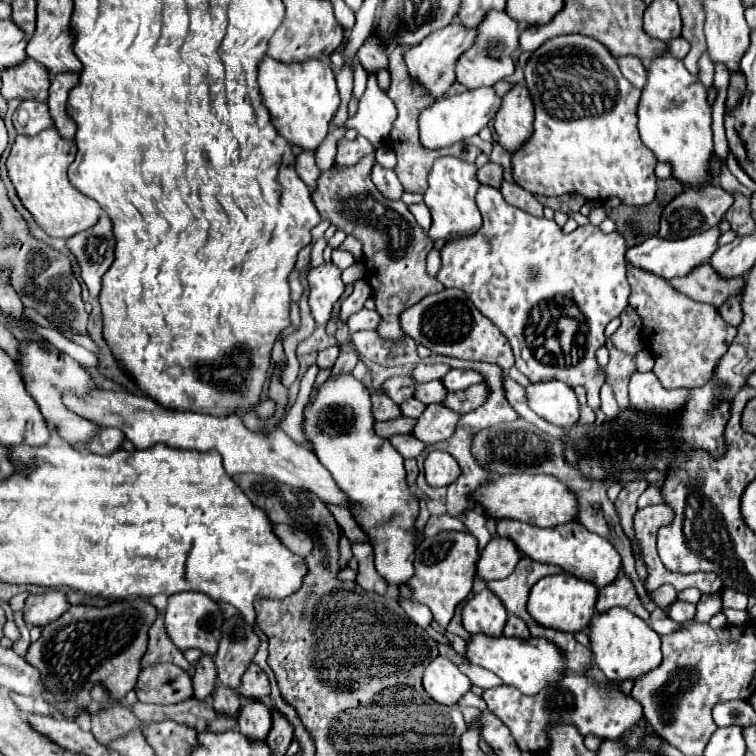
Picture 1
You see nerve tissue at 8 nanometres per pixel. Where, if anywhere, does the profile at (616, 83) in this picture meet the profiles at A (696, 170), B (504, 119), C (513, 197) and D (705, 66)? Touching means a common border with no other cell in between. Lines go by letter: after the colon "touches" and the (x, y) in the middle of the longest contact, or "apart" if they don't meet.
A: touches (637, 129)
B: touches (533, 121)
C: touches (524, 188)
D: apart

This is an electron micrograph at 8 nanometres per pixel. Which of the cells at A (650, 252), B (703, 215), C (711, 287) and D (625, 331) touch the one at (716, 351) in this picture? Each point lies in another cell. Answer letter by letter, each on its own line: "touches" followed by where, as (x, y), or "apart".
A: touches (648, 271)
B: apart
C: touches (690, 297)
D: touches (641, 325)

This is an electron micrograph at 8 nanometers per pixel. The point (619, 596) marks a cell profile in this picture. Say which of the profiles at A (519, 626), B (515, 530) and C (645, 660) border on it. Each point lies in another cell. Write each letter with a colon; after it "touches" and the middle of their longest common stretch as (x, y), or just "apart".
A: apart
B: touches (610, 582)
C: touches (626, 609)

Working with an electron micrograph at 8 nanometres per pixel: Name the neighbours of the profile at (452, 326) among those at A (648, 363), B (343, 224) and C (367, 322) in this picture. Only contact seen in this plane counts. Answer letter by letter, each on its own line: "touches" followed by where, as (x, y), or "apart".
A: apart
B: touches (413, 305)
C: apart

